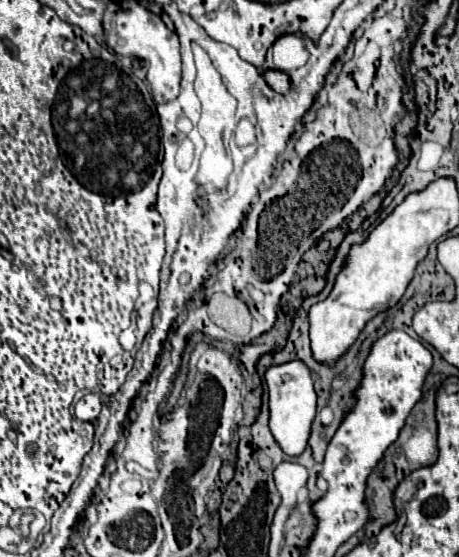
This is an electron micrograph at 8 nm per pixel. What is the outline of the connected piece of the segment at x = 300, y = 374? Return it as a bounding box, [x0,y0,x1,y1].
[266,361,316,455]

